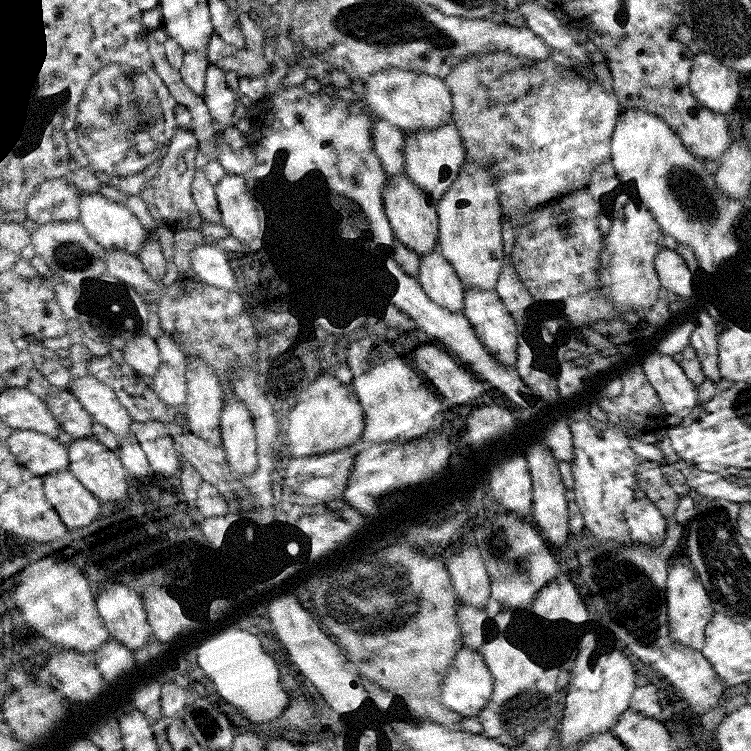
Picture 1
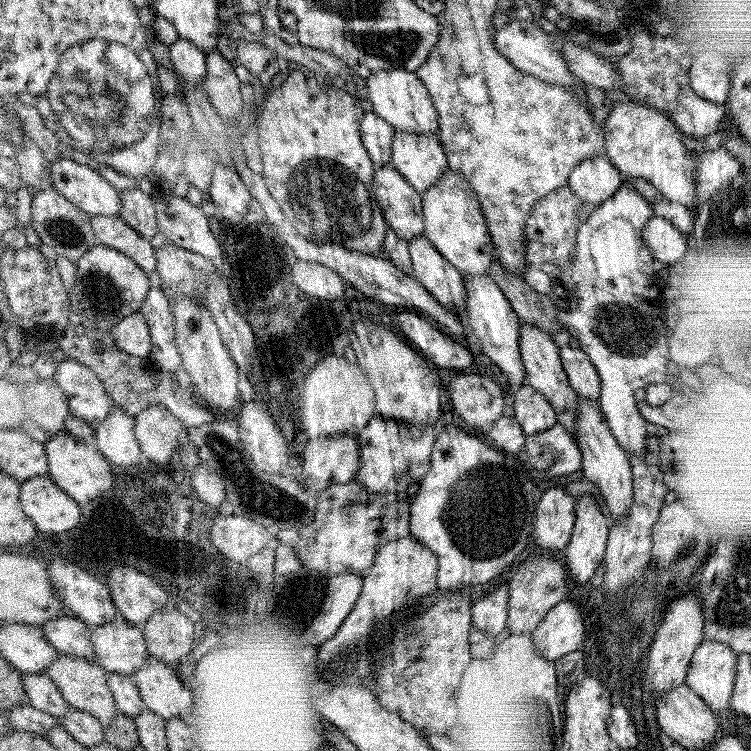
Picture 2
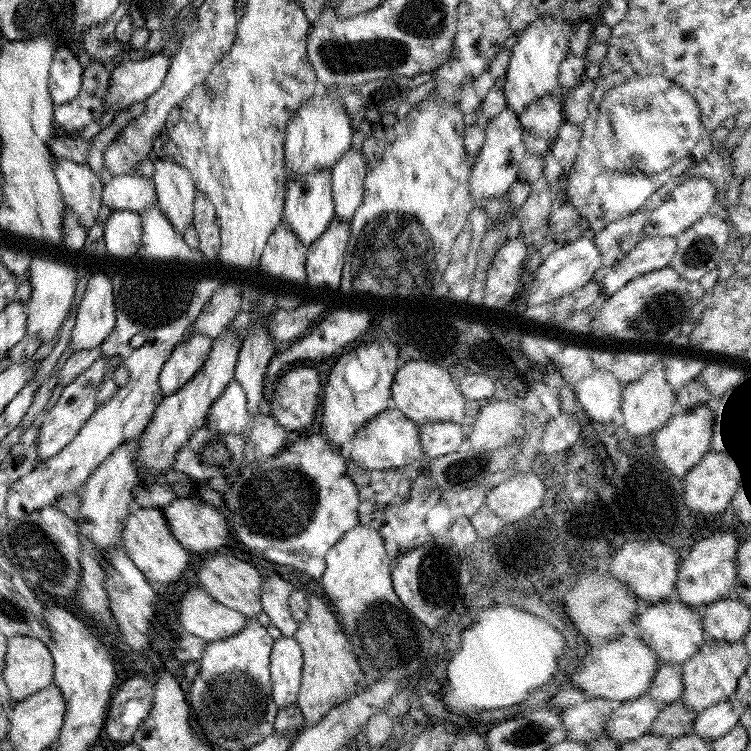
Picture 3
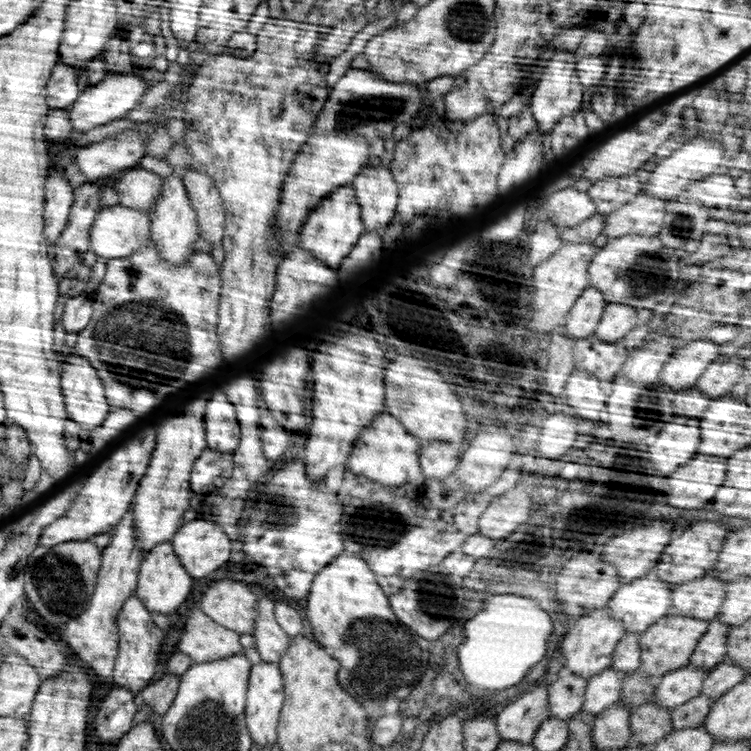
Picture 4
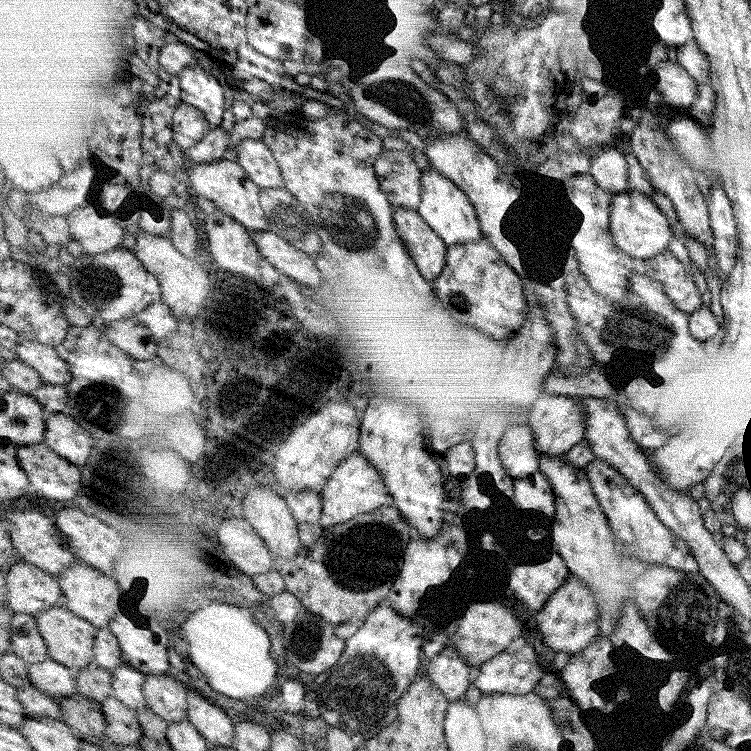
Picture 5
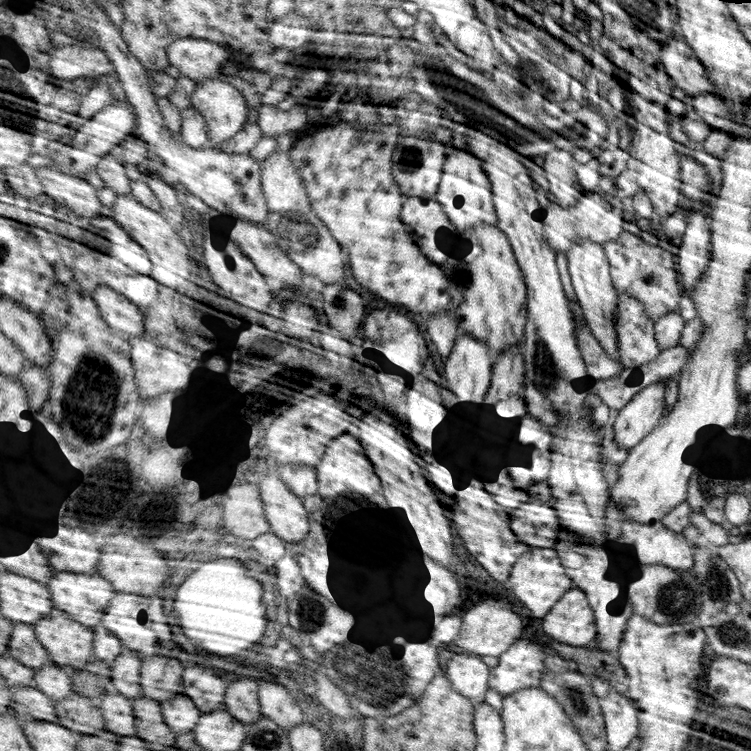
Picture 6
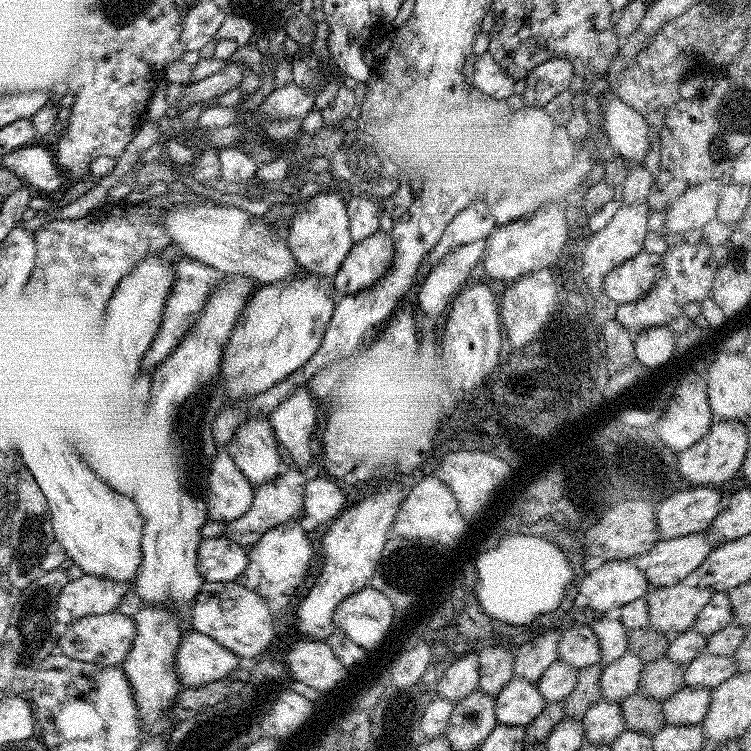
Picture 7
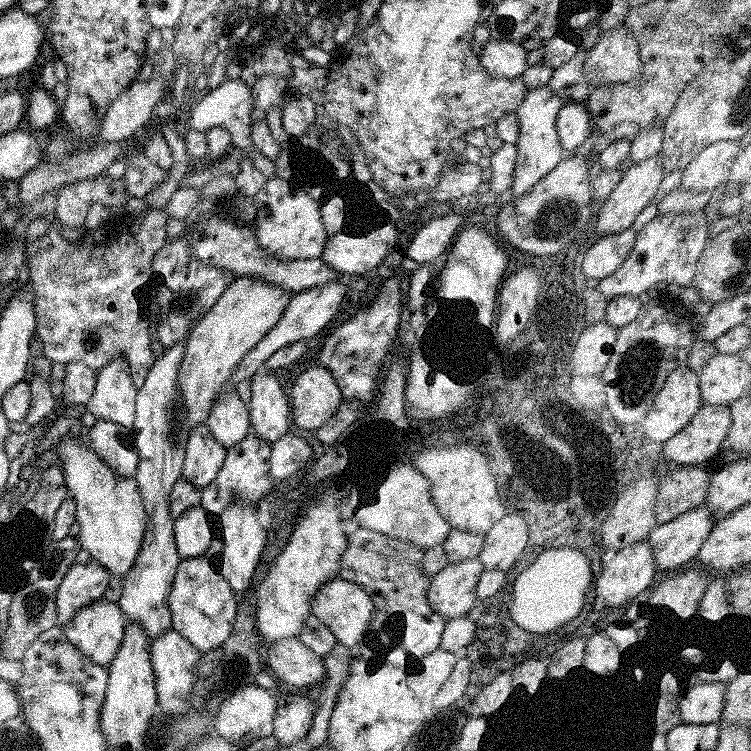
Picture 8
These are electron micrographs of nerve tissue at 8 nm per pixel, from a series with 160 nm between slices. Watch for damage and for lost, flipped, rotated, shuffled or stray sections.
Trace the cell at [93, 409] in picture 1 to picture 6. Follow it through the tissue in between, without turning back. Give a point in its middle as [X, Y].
[15, 321]

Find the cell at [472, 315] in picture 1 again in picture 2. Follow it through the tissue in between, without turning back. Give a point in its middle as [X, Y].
[493, 321]

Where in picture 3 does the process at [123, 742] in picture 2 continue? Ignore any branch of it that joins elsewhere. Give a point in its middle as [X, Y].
[676, 721]

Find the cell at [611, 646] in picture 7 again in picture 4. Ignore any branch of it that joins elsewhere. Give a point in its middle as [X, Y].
[603, 690]

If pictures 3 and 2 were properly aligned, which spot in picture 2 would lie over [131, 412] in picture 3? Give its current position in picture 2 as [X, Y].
[618, 430]

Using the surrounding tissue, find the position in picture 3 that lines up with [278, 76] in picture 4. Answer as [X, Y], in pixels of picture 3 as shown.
[263, 69]

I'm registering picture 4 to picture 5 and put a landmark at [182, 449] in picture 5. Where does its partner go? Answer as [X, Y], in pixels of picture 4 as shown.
[567, 430]

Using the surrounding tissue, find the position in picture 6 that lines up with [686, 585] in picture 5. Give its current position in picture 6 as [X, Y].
[680, 566]

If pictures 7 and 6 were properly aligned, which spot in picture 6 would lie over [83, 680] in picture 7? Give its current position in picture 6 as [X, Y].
[666, 646]

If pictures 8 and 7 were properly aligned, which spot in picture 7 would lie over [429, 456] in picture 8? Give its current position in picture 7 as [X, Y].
[454, 474]

